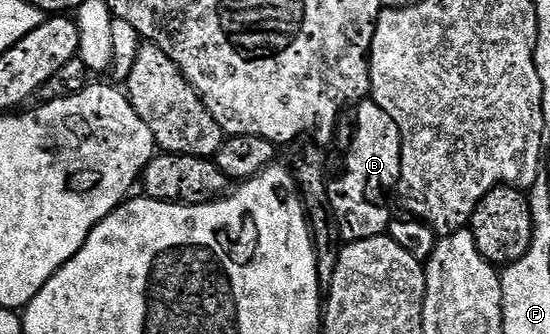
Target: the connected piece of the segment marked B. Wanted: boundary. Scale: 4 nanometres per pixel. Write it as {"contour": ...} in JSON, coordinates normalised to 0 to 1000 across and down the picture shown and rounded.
{"contour":[[[660,302],[644,323],[645,407],[631,452],[631,479],[616,527],[596,545],[596,590],[607,653],[616,653],[616,680],[633,692],[638,716],[669,716],[705,701],[715,641],[704,572],[718,572],[733,503],[733,413],[722,362],[678,302]]]}

